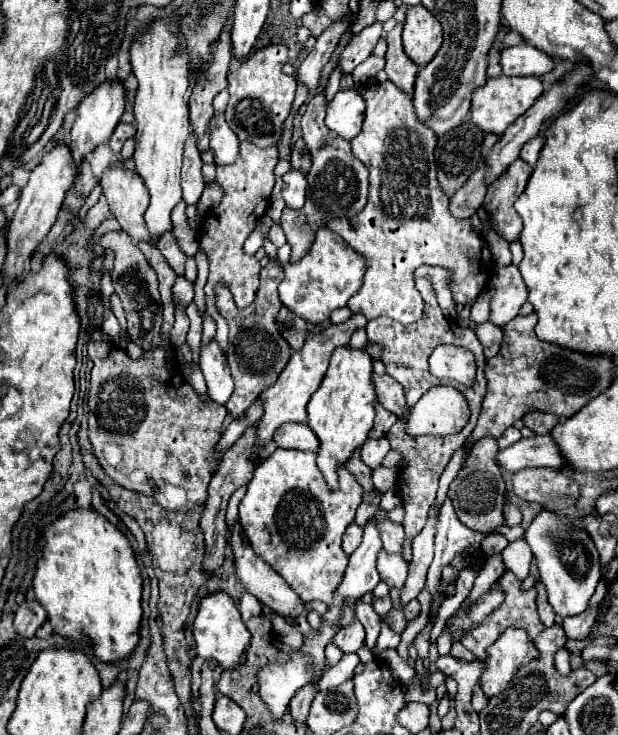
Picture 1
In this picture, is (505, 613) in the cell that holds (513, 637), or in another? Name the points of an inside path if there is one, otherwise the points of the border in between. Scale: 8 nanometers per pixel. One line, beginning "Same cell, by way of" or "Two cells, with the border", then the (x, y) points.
Two cells, with the border (484, 661), (488, 658), (489, 647), (508, 628), (521, 628), (533, 639)

